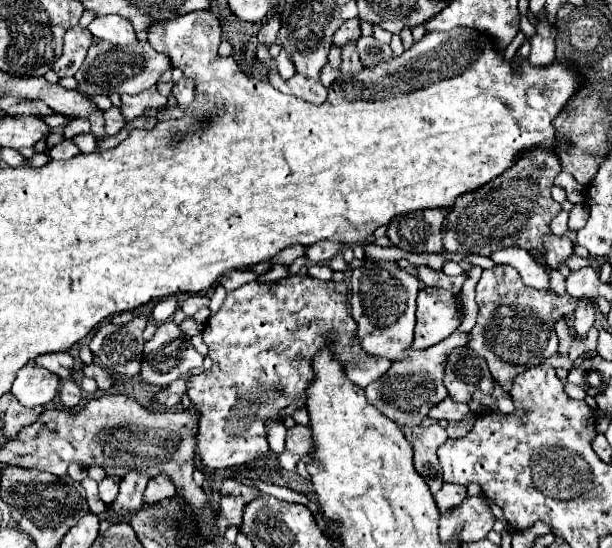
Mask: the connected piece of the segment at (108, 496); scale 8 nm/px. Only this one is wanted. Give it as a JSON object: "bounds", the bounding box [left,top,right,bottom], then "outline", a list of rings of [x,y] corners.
{"bounds":[99,476,119,504],"outline":[[[105,476],[105,478],[99,482],[99,498],[101,498],[105,504],[113,504],[115,498],[117,498],[117,486],[119,486],[119,478],[109,478],[109,476]]]}

